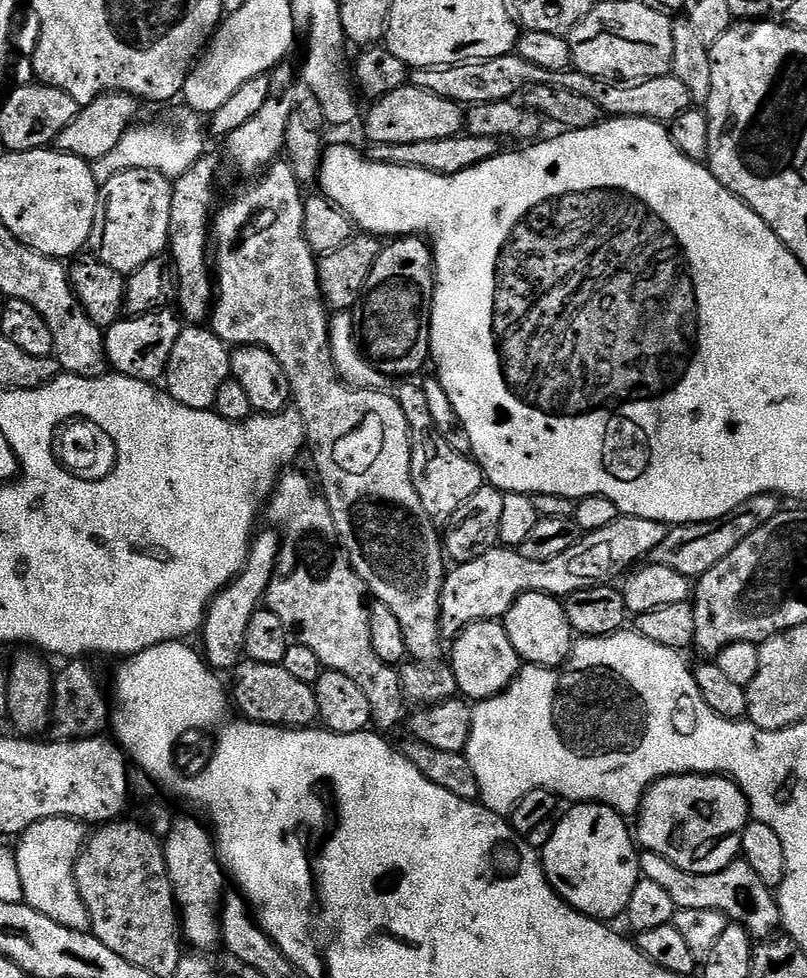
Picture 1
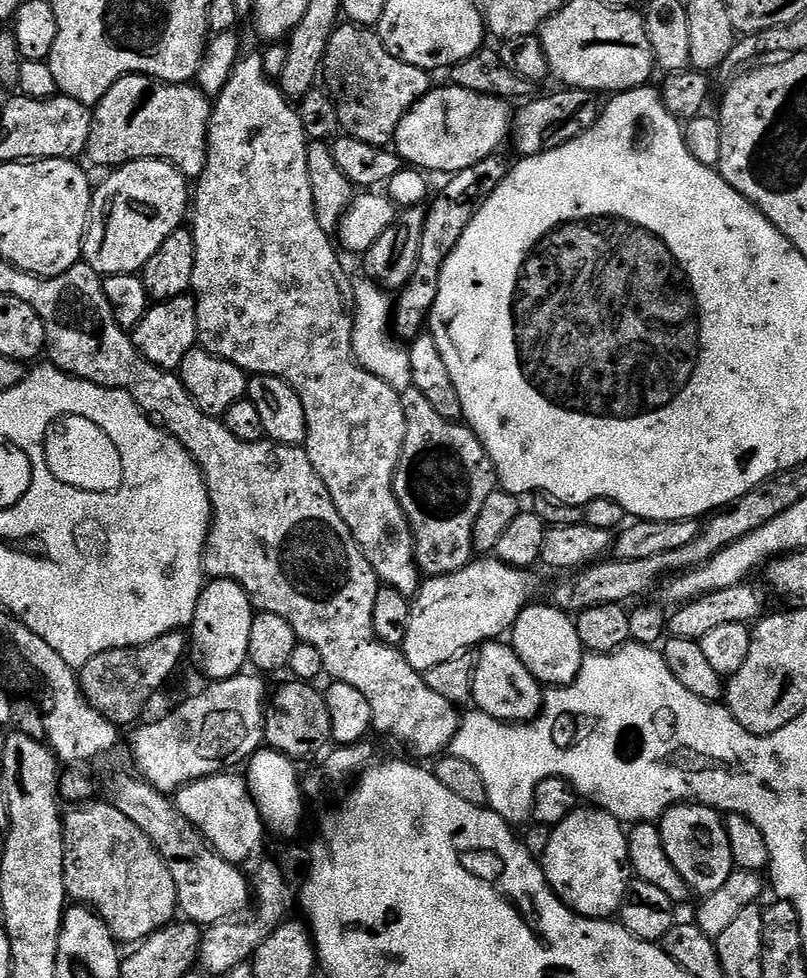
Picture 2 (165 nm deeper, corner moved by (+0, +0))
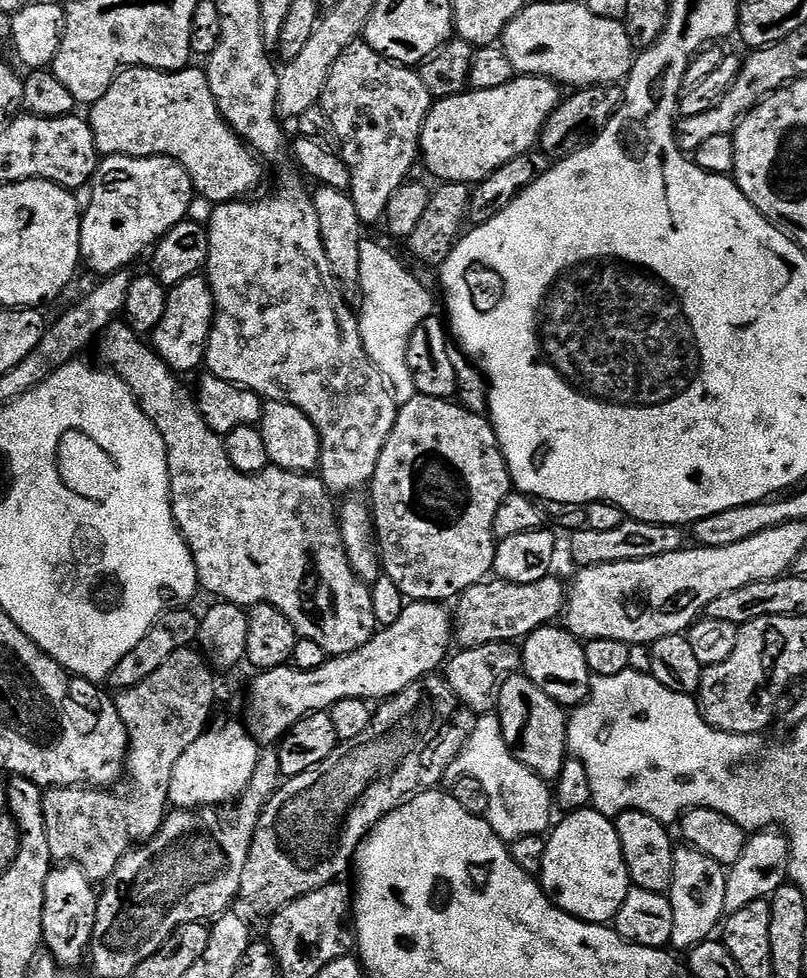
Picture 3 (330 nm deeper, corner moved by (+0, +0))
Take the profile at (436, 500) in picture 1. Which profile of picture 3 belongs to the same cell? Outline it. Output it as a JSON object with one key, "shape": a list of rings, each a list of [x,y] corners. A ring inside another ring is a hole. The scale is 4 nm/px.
{"shape":[[[417,394],[410,398],[410,402],[400,404],[396,413],[396,421],[390,430],[390,438],[386,438],[386,446],[382,446],[382,458],[378,458],[378,466],[372,475],[370,491],[370,507],[376,525],[376,537],[379,540],[380,559],[382,561],[383,575],[398,582],[398,588],[409,600],[434,600],[437,602],[455,601],[464,595],[464,591],[475,584],[483,584],[489,579],[490,573],[496,567],[496,534],[495,519],[498,518],[498,508],[506,498],[514,491],[512,475],[508,469],[508,463],[504,457],[504,451],[500,449],[500,439],[496,436],[496,429],[492,427],[491,419],[487,415],[479,416],[468,408],[456,404],[452,400],[442,398],[430,398]]]}

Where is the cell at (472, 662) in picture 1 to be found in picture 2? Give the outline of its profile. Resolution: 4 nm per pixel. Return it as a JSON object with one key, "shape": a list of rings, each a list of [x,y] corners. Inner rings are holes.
{"shape":[[[489,640],[488,643],[480,645],[475,658],[471,703],[479,711],[509,722],[531,722],[540,715],[544,707],[545,689],[534,678],[534,674],[530,674],[522,658],[518,658],[511,643]]]}

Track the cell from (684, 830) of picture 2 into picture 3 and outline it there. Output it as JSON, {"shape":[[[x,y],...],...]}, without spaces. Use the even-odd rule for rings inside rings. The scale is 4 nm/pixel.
{"shape":[[[680,846],[674,854],[674,878],[672,889],[666,893],[674,910],[674,934],[671,947],[690,950],[695,944],[701,944],[721,927],[725,919],[726,882],[728,873],[725,865],[714,862],[697,848]]]}

